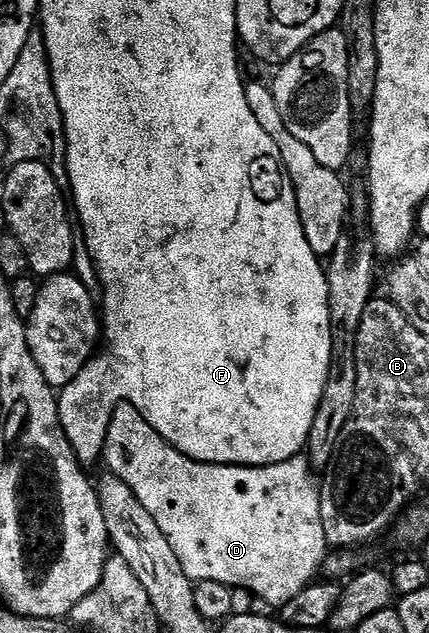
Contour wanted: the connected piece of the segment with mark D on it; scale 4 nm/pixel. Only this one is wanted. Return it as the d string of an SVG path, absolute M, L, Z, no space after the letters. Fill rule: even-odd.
M120 404L114 410L108 427L102 460L103 463L108 463L107 471L111 475L117 476L122 482L126 482L126 486L134 492L138 502L142 502L142 506L146 508L150 518L154 518L154 522L158 524L158 530L162 530L166 542L170 542L174 554L178 554L178 562L182 562L182 570L194 582L202 580L222 582L227 588L233 590L245 588L246 591L253 592L258 599L273 604L273 609L279 610L286 602L290 602L290 598L298 598L298 594L302 594L302 590L306 590L309 584L319 577L316 575L325 567L330 555L330 545L326 538L326 530L322 530L320 489L317 477L312 477L314 469L303 455L290 458L286 462L271 464L265 468L240 468L237 464L203 464L192 460L189 456L183 456L177 448L167 444L162 438L162 434L158 434L158 430L154 430L154 426L150 426L150 422L146 422L144 415L134 405Z

